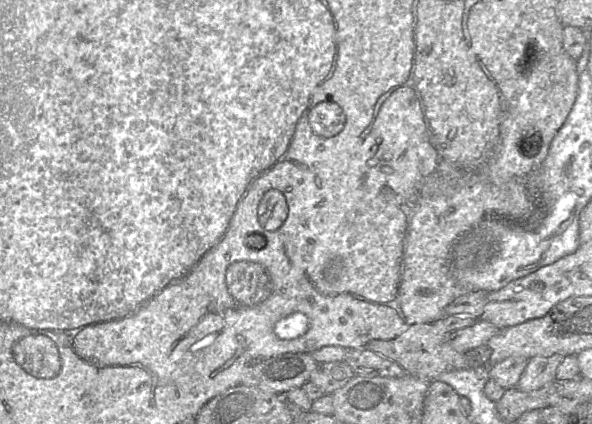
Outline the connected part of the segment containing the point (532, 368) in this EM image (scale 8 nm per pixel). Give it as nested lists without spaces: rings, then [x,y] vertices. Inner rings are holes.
[[[554,354],[548,357],[534,356],[528,359],[516,387],[521,391],[530,392],[555,381],[557,368],[563,358],[561,354]]]

